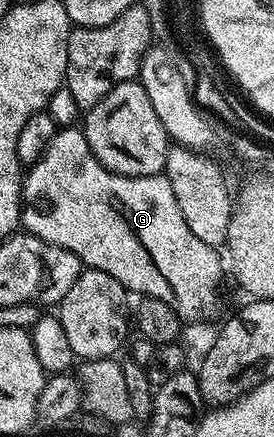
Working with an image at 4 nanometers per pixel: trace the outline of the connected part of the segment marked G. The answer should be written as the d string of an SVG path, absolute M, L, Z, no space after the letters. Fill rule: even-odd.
M59 127L55 131L54 137L50 139L49 144L46 145L44 154L38 159L38 163L29 165L22 182L22 215L20 224L29 235L40 238L52 246L60 246L64 250L76 254L76 258L80 258L86 268L95 268L101 272L112 274L112 278L120 281L131 293L142 292L138 294L141 294L143 297L151 296L160 302L168 302L172 306L172 310L176 310L176 314L183 322L205 321L207 318L213 317L214 307L218 304L218 287L222 284L222 260L218 257L219 253L215 248L200 242L200 238L196 238L196 234L192 234L192 230L188 230L188 222L184 222L184 214L180 214L180 206L176 202L176 194L172 194L172 186L168 182L168 178L164 174L157 176L118 176L114 172L109 172L90 153L90 147L86 141L86 133L81 127Z

